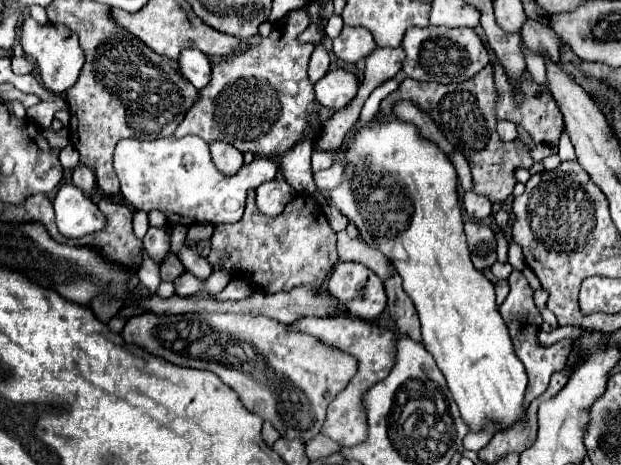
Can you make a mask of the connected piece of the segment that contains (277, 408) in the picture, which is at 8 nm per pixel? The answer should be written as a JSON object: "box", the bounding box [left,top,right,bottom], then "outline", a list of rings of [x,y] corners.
{"box":[123,313,357,439],"outline":[[[143,313],[125,323],[123,339],[175,365],[209,369],[241,397],[251,413],[269,421],[287,439],[313,439],[325,421],[327,403],[345,389],[357,371],[351,355],[333,351],[311,335],[289,331],[275,319],[253,319],[251,315]]]}

